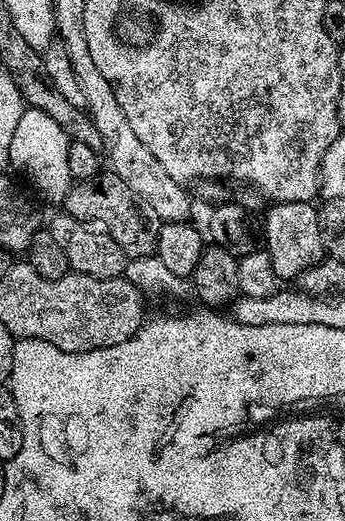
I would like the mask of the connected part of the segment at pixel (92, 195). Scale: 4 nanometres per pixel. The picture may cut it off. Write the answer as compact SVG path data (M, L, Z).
M103 171L92 179L71 184L64 209L76 219L97 223L105 229L126 252L127 258L148 257L157 250L160 222L156 211L152 211L152 207L148 207L148 203L144 203L144 199L140 199L140 195L131 191L124 179L120 179L112 171Z

